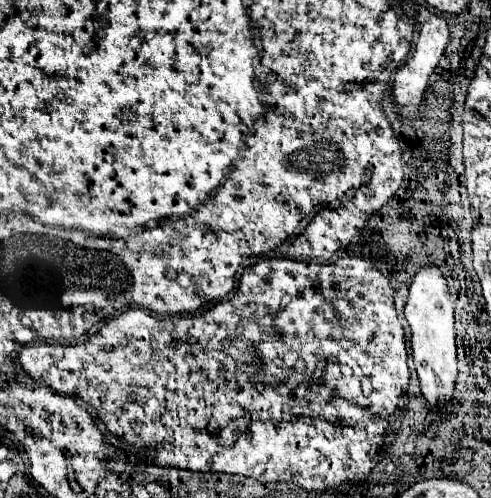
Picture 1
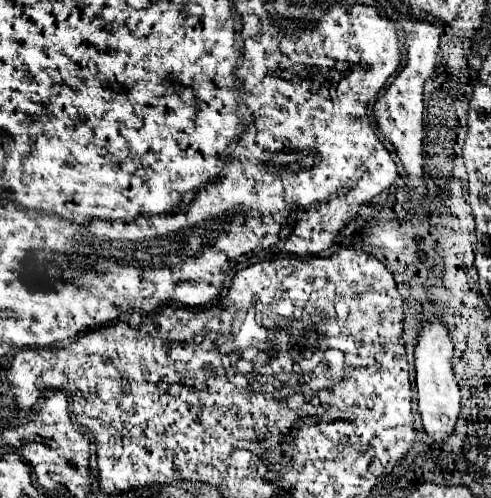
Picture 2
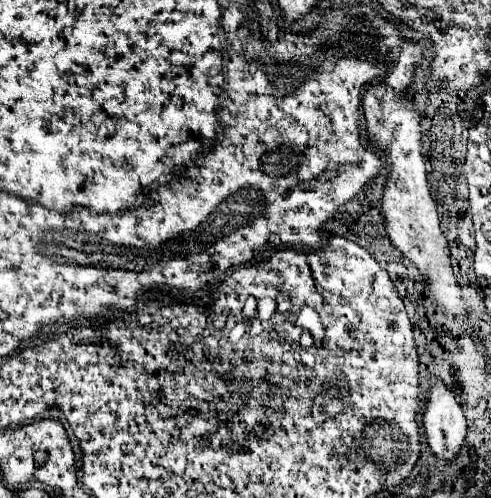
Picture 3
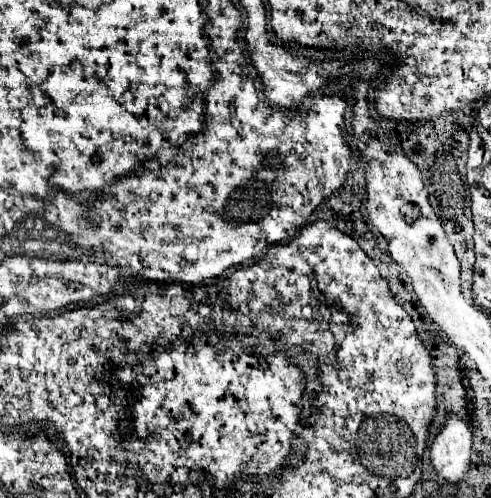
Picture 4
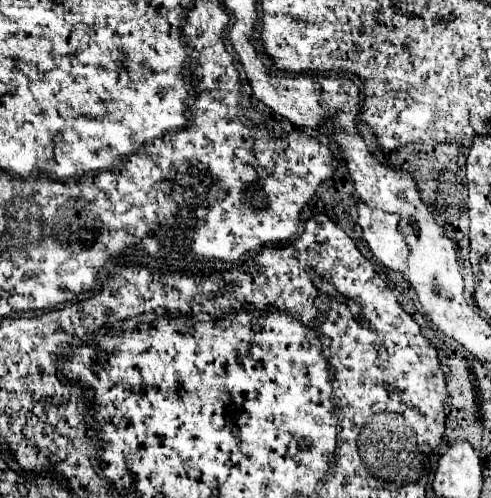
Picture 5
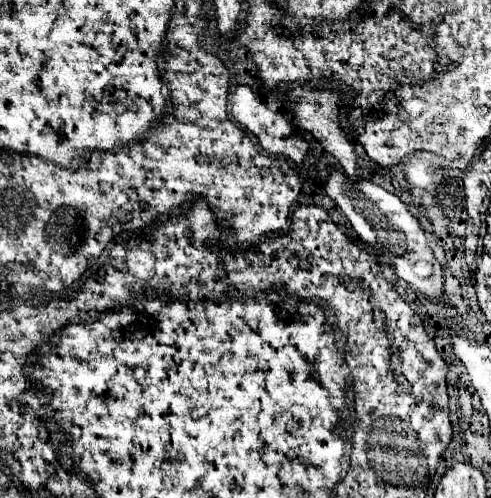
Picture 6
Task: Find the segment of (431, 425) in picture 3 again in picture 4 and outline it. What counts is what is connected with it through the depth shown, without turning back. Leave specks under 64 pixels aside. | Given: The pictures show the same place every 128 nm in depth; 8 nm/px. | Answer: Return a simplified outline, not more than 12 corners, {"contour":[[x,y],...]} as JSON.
{"contour":[[448,414],[430,452],[444,482],[464,482],[472,430]]}

